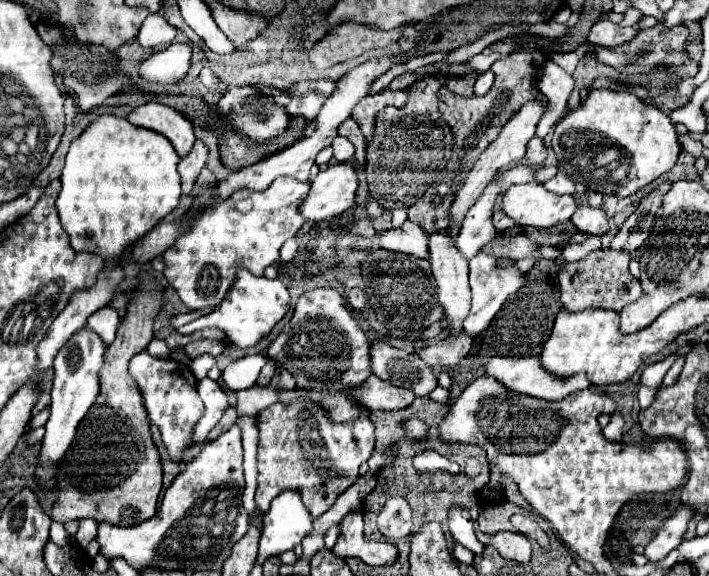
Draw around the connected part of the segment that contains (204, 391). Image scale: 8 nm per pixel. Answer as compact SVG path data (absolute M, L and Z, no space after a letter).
M202 378L198 380L198 394L204 402L204 414L202 418L196 422L190 438L192 444L202 444L208 436L208 432L216 426L216 422L222 418L224 410L228 408L228 400L226 400L226 392L222 390L222 386L210 378Z

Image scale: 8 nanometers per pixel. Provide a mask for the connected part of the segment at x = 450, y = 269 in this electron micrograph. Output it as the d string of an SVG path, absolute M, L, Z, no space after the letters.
M434 232L430 236L430 262L432 262L432 274L438 282L438 300L444 306L446 312L446 324L450 326L448 334L456 334L462 330L462 320L466 318L466 312L470 310L470 286L468 286L468 260L460 254L456 242L446 232Z

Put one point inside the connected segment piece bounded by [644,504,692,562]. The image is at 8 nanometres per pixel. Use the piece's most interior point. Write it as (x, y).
(670, 535)

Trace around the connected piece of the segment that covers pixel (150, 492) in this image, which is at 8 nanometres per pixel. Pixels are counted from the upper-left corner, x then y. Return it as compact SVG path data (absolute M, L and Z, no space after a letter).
M142 272L140 274L140 286L136 294L132 294L128 302L128 316L118 328L116 340L106 350L106 360L100 374L100 394L86 414L86 418L80 422L78 436L74 444L70 446L68 454L62 460L60 466L60 482L58 482L58 502L52 508L52 520L56 522L70 522L70 520L82 520L82 518L94 518L96 522L108 522L116 526L136 526L140 522L150 520L156 514L156 502L162 488L162 462L158 448L150 434L150 418L146 414L146 406L142 402L142 394L138 390L138 384L128 372L128 362L134 354L144 352L150 340L154 338L154 318L164 308L164 292L156 284L156 280Z

